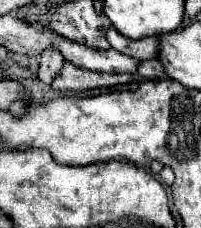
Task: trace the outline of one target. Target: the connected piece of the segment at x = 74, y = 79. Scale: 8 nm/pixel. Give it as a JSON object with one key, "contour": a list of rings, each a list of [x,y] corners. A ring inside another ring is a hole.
{"contour":[[[69,62],[63,64],[61,74],[57,76],[57,82],[53,82],[53,90],[57,92],[83,92],[83,90],[95,90],[95,88],[111,88],[129,84],[131,74],[101,74],[91,70],[77,70],[77,66],[69,66]]]}

